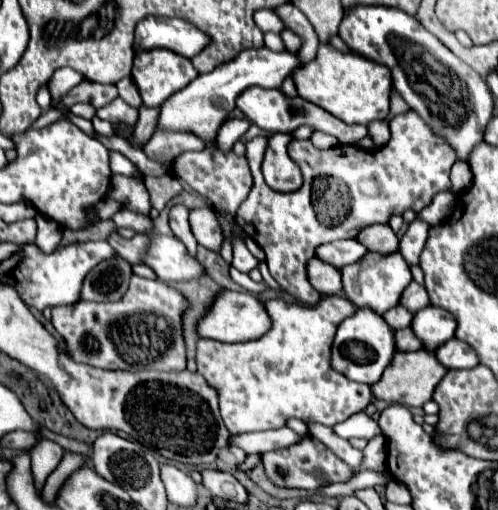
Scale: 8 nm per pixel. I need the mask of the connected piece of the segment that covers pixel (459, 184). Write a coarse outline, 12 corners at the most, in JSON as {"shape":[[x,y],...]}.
{"shape":[[457,160],[450,180],[456,193],[472,185],[472,172],[467,162]]}

